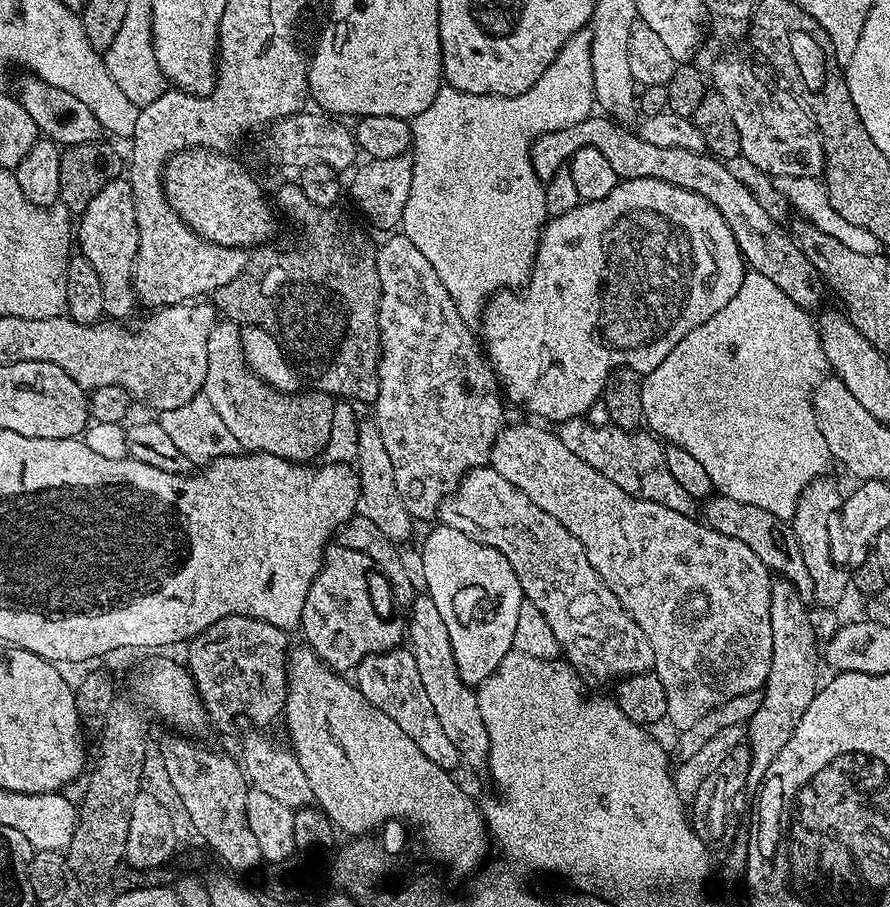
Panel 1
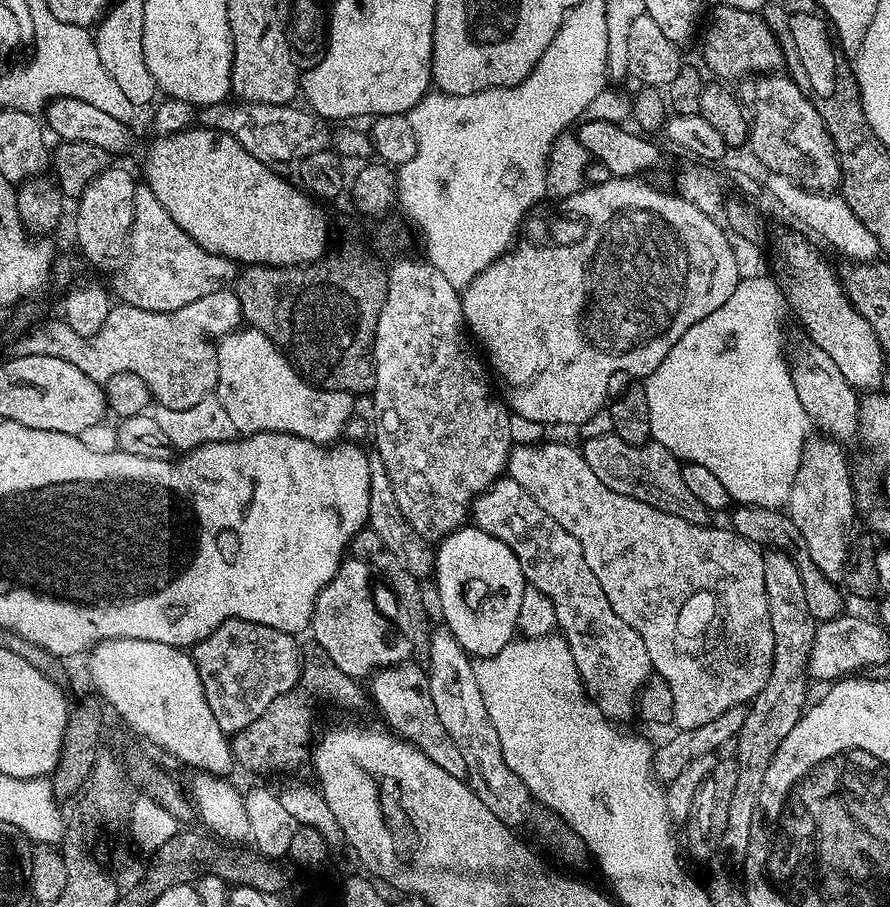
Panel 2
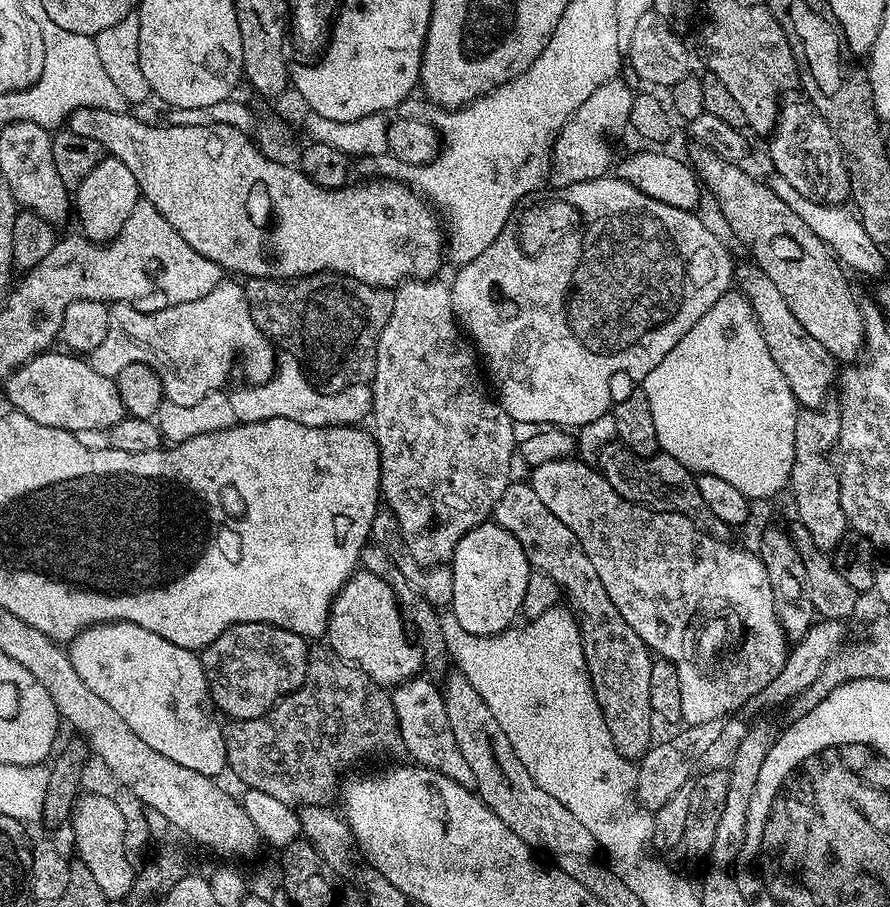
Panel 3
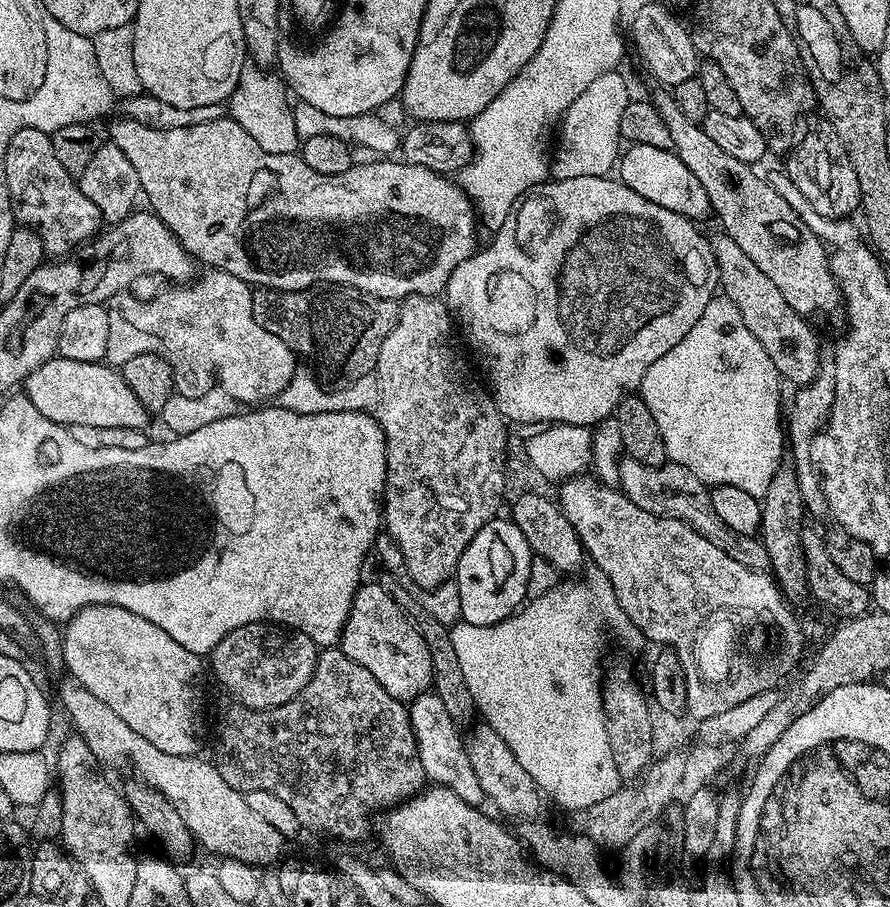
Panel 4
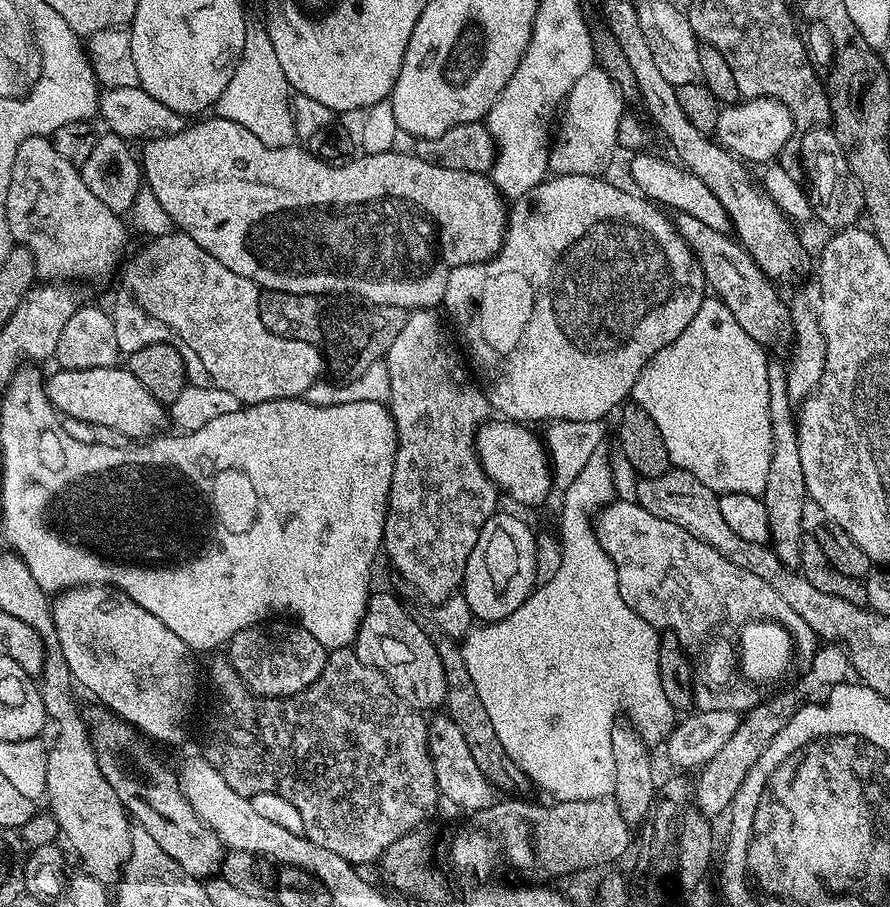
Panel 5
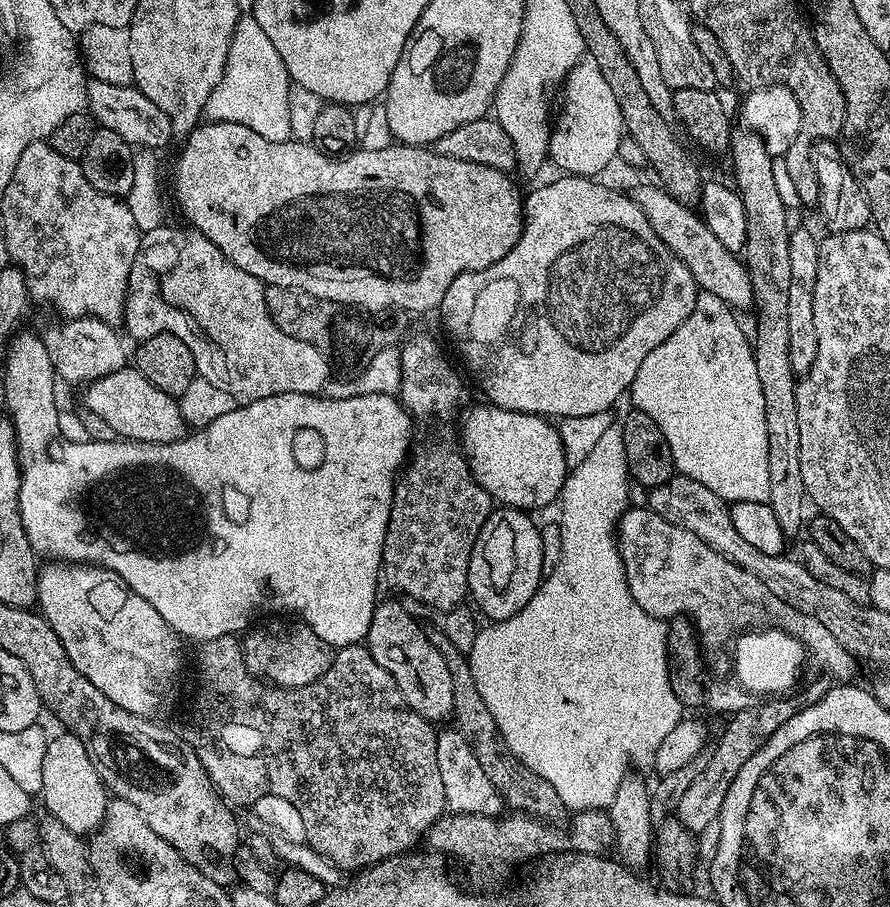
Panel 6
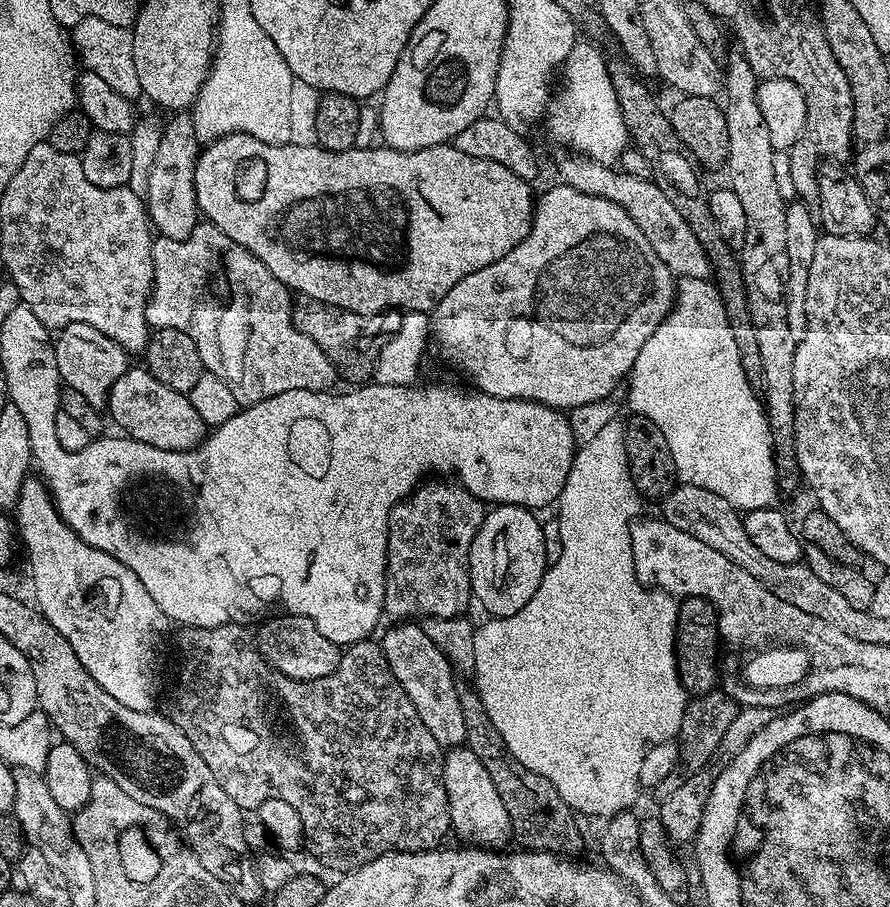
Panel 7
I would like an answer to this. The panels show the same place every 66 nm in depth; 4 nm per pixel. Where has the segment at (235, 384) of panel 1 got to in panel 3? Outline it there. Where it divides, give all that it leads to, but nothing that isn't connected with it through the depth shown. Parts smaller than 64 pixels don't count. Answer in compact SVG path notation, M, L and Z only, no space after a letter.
M286 351L279 353L276 373L266 383L243 387L228 392L230 406L234 406L236 419L242 424L262 422L270 418L290 418L290 422L302 422L302 426L311 428L333 428L347 424L360 426L372 414L372 389L368 384L346 386L337 392L323 391L309 379L302 365Z

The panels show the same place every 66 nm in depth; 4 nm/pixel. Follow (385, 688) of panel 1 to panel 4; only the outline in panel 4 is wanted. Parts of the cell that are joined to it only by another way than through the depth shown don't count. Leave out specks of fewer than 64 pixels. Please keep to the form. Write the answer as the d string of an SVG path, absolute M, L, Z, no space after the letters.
M435 691L424 692L411 701L408 717L416 735L418 758L422 758L422 770L425 777L433 785L446 790L454 790L454 794L458 794L462 802L483 805L486 797L482 790L482 782L478 782L478 774L474 774L474 766L470 766L465 737L463 735L460 737L461 725L457 724L454 718L450 718L450 713L446 711L442 698L437 696Z

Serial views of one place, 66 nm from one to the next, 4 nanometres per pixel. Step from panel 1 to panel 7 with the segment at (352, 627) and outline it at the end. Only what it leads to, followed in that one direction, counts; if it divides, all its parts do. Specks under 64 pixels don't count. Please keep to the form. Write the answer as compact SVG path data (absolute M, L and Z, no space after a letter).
M396 622L382 639L384 657L394 678L406 690L410 702L414 702L414 710L418 710L418 718L434 734L441 746L460 746L466 738L466 722L462 718L462 702L457 677L451 663L423 632L416 622Z

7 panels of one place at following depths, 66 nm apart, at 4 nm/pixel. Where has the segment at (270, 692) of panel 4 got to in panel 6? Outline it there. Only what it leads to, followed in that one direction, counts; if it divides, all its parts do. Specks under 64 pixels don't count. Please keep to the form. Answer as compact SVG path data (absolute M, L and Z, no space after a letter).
M296 618L269 620L272 620L269 624L261 628L253 627L242 636L244 665L251 676L261 677L280 688L297 688L314 682L332 665L332 645L322 642L322 638L318 638L318 634L314 634L308 624Z

